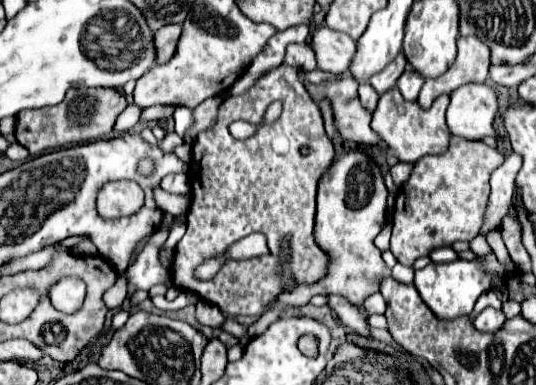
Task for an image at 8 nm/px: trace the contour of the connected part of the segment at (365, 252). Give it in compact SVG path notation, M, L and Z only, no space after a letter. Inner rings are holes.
M344 151L334 159L332 167L320 179L318 185L318 207L316 207L316 223L314 223L314 239L320 249L328 251L328 271L326 277L314 285L294 283L292 289L286 289L278 295L278 305L272 311L266 311L258 319L258 323L248 327L248 335L260 335L270 323L278 319L284 309L302 307L314 295L342 295L352 305L362 305L366 297L380 289L380 281L390 277L390 269L386 267L380 249L374 245L374 237L382 231L386 223L386 197L388 189L384 185L382 173L370 157L360 151Z

